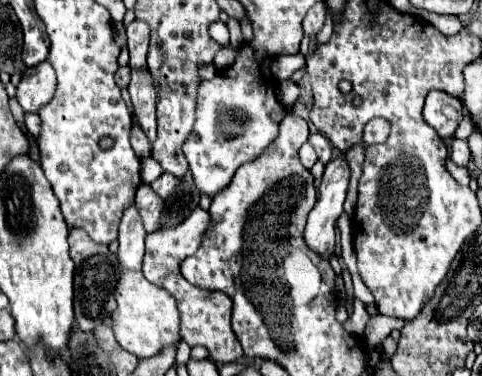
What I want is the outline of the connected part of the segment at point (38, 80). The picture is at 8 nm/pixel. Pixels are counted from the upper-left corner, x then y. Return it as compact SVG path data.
M45 60L33 68L27 68L19 86L17 102L25 112L39 112L55 94L55 72Z

